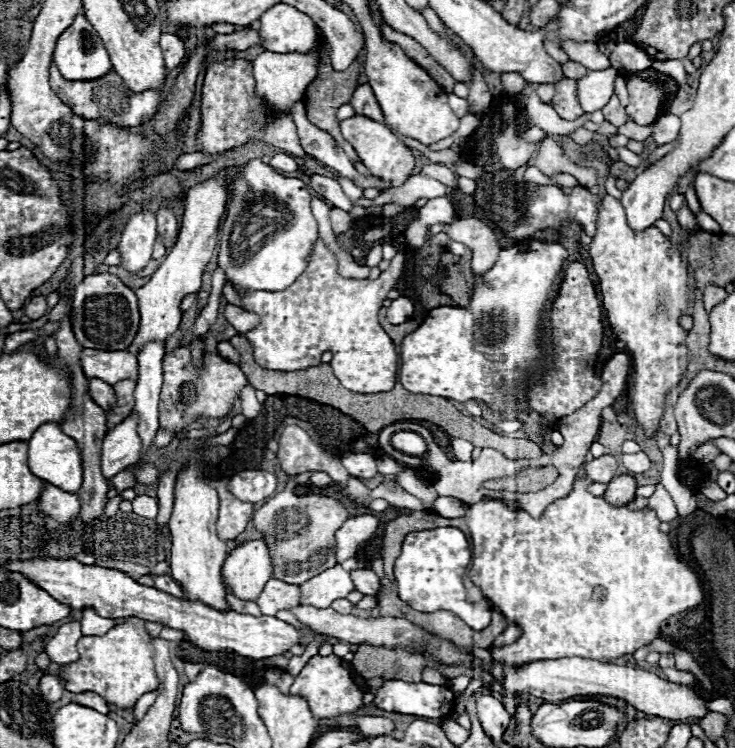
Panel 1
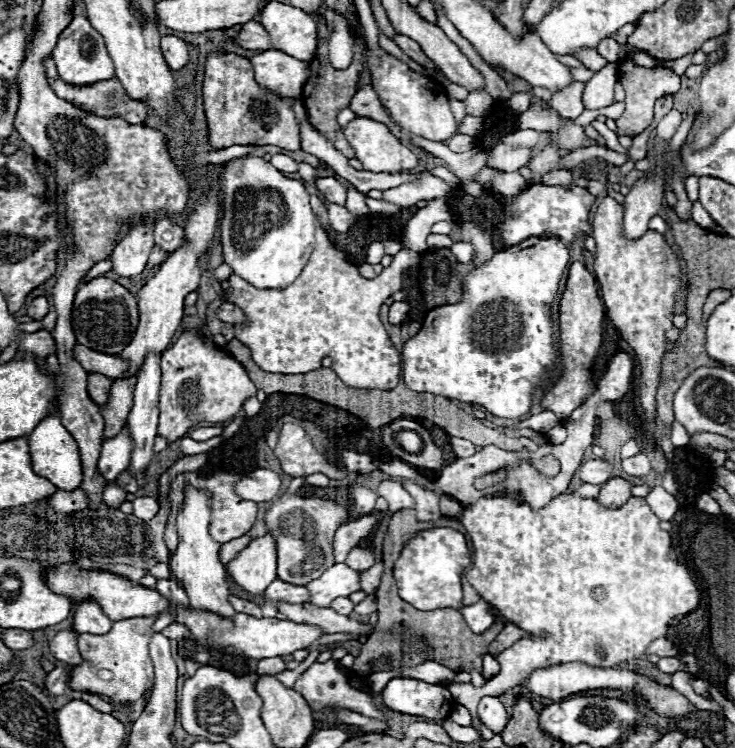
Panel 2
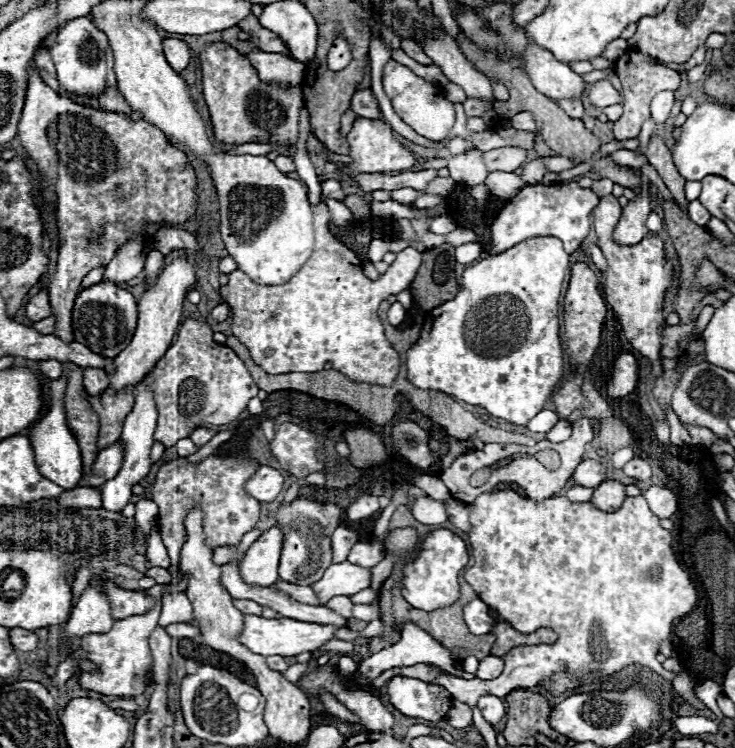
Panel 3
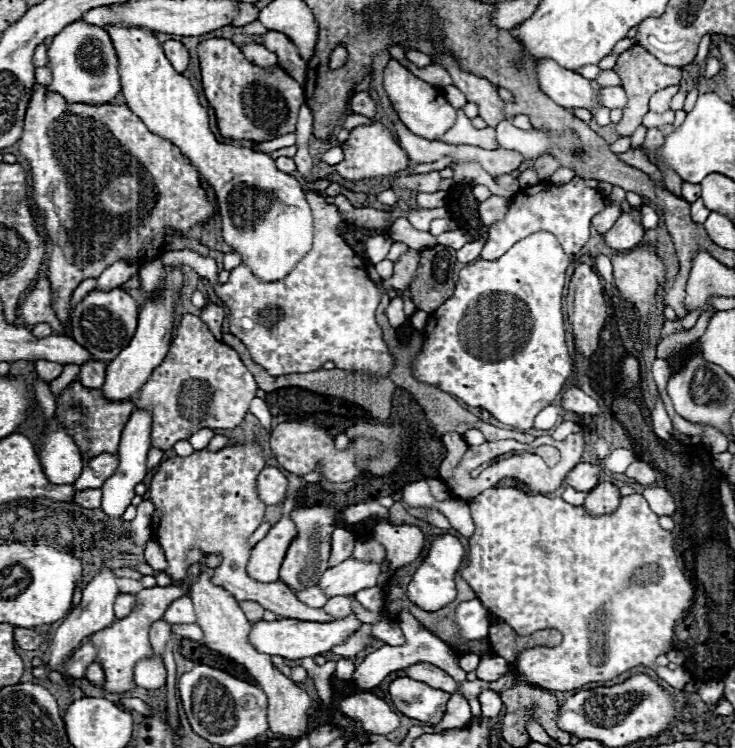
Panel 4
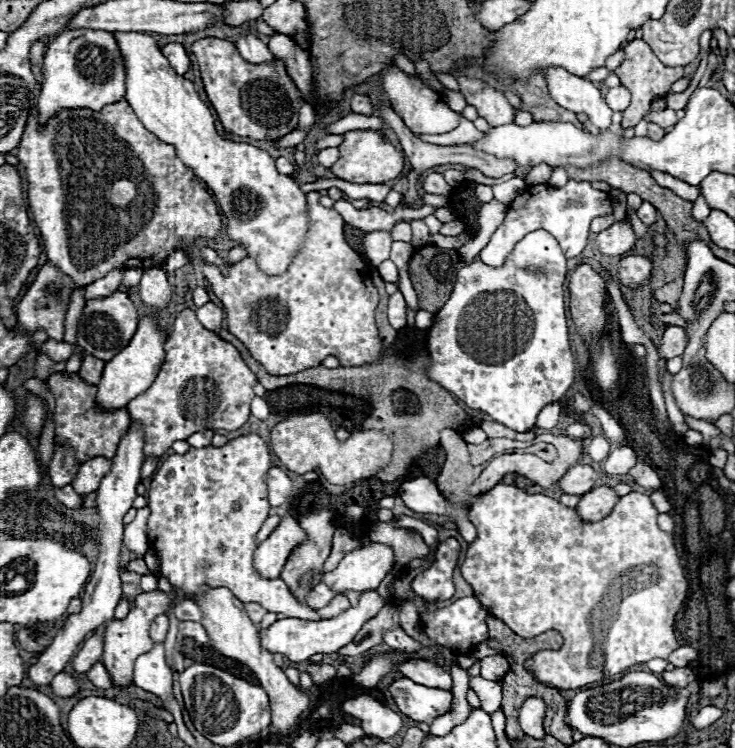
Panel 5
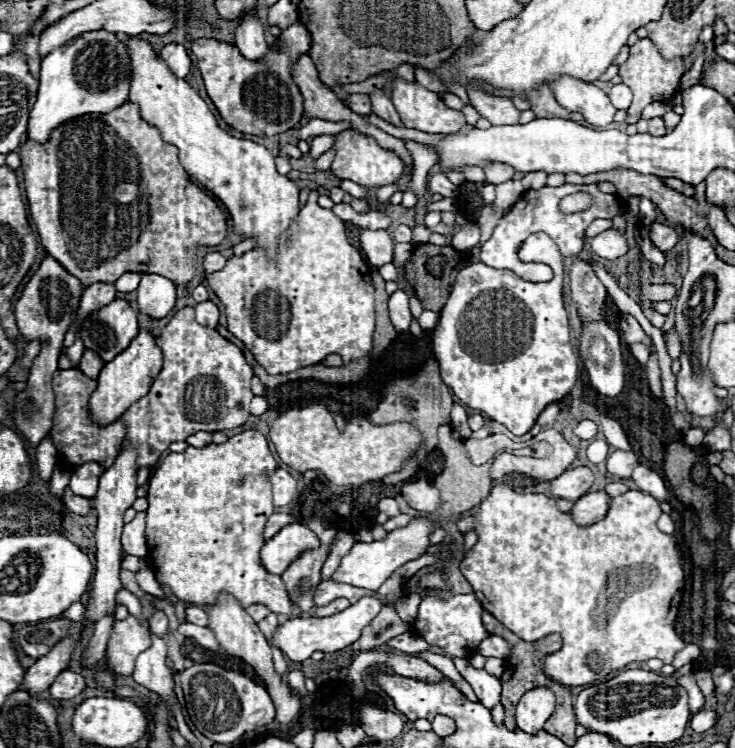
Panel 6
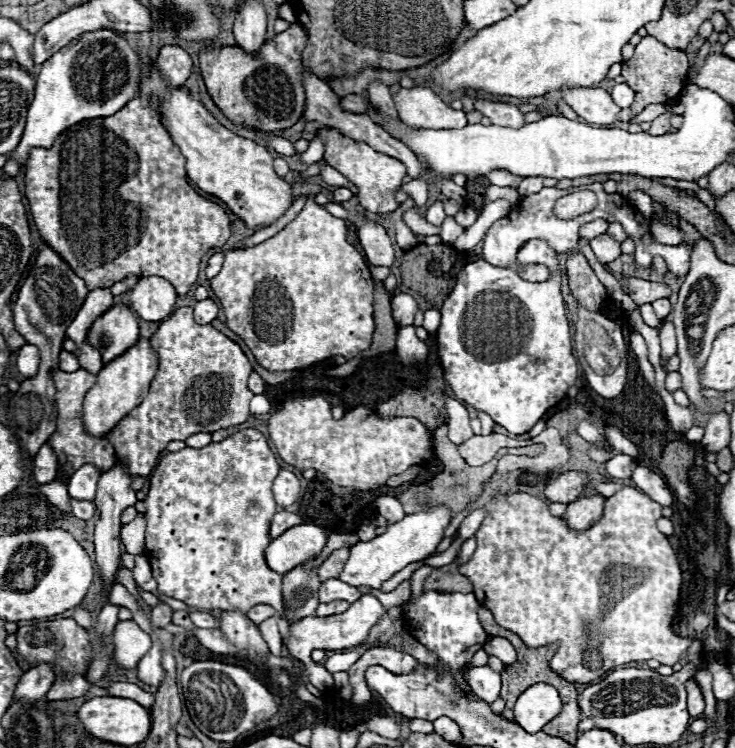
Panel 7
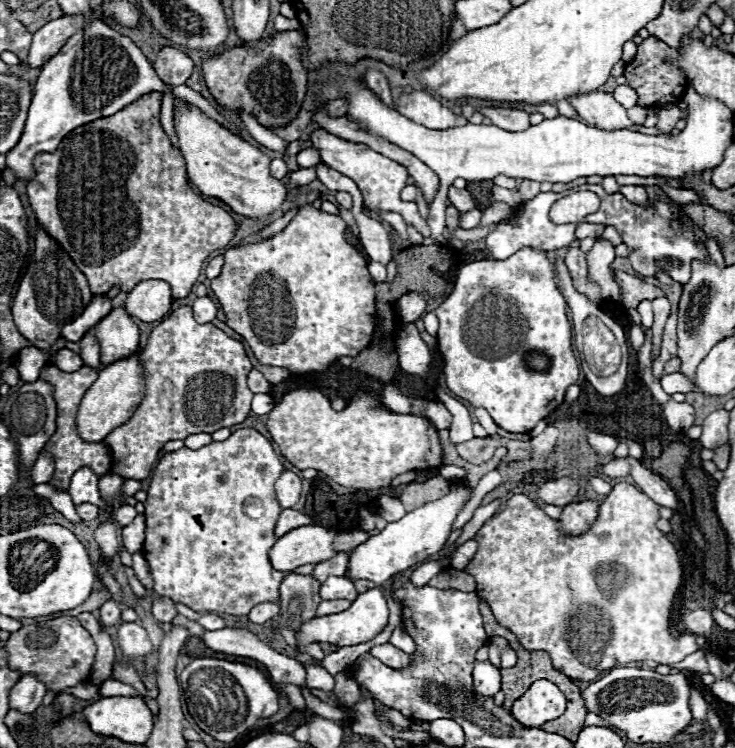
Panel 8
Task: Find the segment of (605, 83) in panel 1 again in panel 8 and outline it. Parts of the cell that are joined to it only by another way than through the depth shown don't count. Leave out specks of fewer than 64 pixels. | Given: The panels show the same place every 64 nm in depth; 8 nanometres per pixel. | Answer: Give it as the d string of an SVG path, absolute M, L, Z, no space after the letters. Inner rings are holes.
M618 86L618 88L614 90L614 98L616 98L624 108L632 108L632 106L636 106L638 94L636 94L636 90L630 88L630 86Z

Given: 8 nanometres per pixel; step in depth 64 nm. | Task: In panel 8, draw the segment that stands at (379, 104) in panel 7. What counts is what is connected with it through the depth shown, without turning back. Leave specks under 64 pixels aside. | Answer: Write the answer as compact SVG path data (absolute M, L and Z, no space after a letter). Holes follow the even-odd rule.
M368 70L368 72L364 74L364 82L368 84L368 88L370 88L372 92L376 92L376 94L382 98L384 104L394 106L394 104L392 104L392 96L390 96L388 80L386 80L386 76L384 76L380 70Z

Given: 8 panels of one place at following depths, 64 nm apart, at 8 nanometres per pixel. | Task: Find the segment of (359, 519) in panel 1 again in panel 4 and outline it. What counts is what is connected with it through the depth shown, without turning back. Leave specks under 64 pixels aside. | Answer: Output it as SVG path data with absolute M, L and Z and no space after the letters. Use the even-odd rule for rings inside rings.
M336 528L334 534L332 534L332 554L330 554L328 566L332 568L332 566L344 562L346 558L350 558L352 550L354 550L354 544L356 544L356 538L348 530Z

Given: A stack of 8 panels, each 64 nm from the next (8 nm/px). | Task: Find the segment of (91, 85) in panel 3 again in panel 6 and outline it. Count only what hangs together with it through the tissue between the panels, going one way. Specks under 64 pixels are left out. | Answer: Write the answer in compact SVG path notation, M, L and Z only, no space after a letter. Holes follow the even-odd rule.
M84 32L78 38L70 40L66 46L60 46L58 50L50 52L42 60L38 100L30 110L28 132L22 144L26 140L34 140L40 144L48 142L52 130L76 116L112 112L112 108L118 108L128 100L130 78L130 54L124 42L120 42L112 32Z

